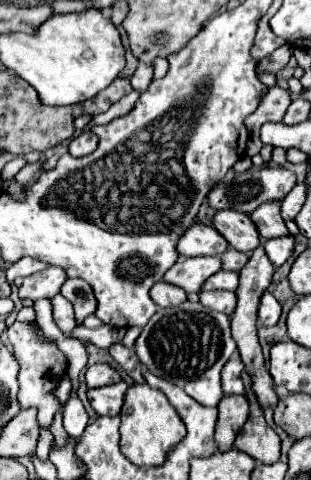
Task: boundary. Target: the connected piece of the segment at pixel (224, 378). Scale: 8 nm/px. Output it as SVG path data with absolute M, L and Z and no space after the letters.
M231 358L221 372L221 384L223 384L223 392L225 394L243 394L243 380L241 380L241 372L243 372L243 362L239 358Z

